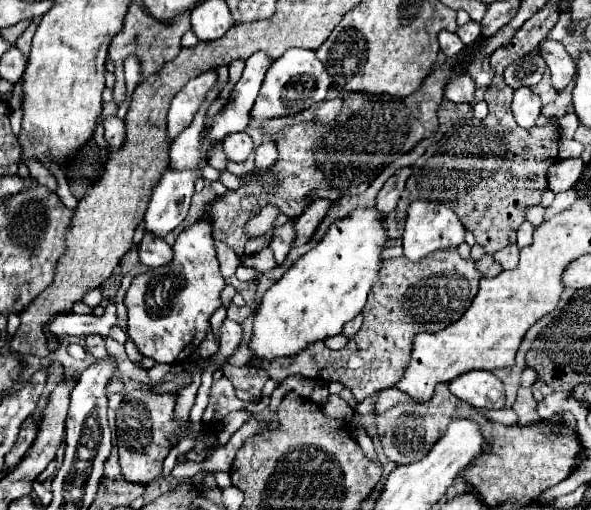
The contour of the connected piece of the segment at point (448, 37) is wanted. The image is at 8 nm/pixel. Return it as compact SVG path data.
M447 30L439 32L439 44L441 44L441 52L443 52L447 58L457 56L457 54L465 48L465 44L459 40L459 36L457 36L457 34L451 34L451 32L447 32Z

